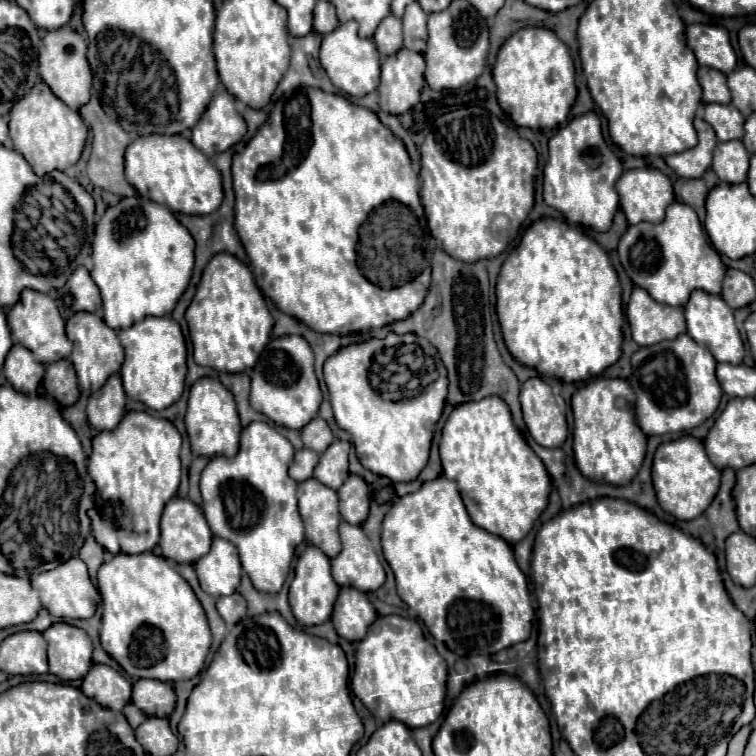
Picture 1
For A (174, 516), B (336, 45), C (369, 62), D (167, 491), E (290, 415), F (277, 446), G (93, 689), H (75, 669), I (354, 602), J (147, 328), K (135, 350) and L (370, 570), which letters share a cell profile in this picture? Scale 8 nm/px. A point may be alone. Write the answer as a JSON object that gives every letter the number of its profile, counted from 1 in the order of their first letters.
{"A":1,"B":2,"C":2,"D":3,"E":4,"F":5,"G":6,"H":7,"I":8,"J":9,"K":9,"L":10}

